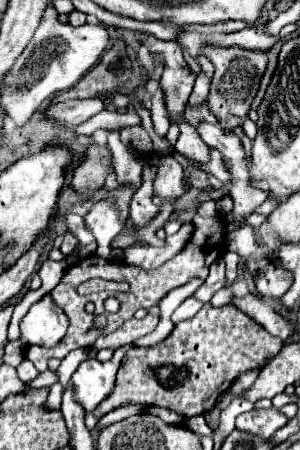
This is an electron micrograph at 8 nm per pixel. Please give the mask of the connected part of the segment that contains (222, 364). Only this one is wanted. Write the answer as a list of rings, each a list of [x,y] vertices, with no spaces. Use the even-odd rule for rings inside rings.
[[[205,303],[193,319],[175,325],[161,343],[153,347],[131,347],[121,361],[111,399],[87,413],[85,423],[89,429],[95,429],[103,415],[131,403],[167,407],[185,419],[203,415],[215,407],[217,397],[225,393],[239,375],[263,367],[265,359],[275,357],[281,345],[283,341],[279,337],[267,333],[263,325],[235,305],[213,307]]]

